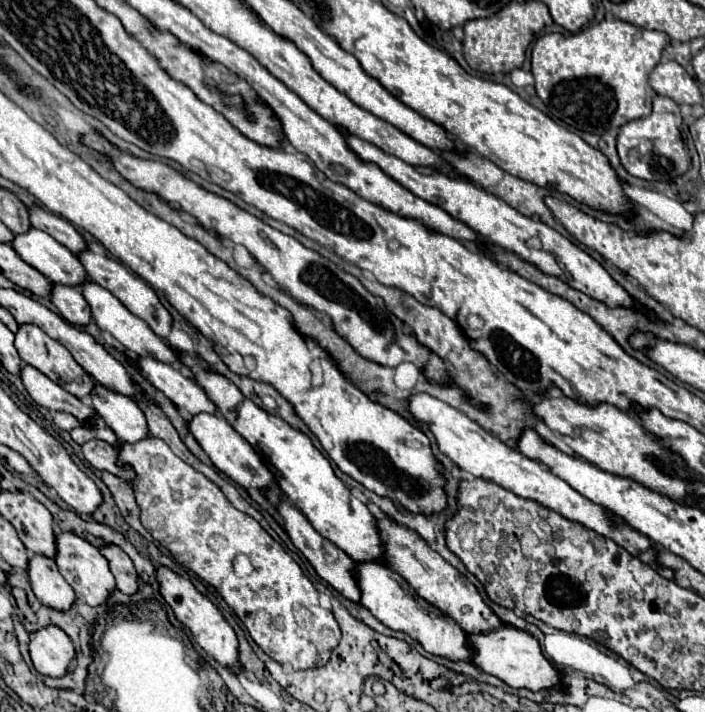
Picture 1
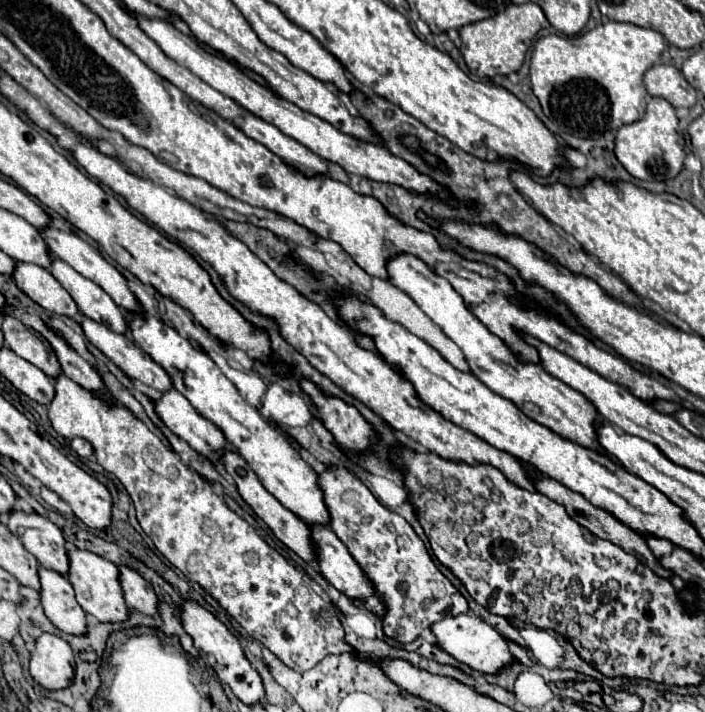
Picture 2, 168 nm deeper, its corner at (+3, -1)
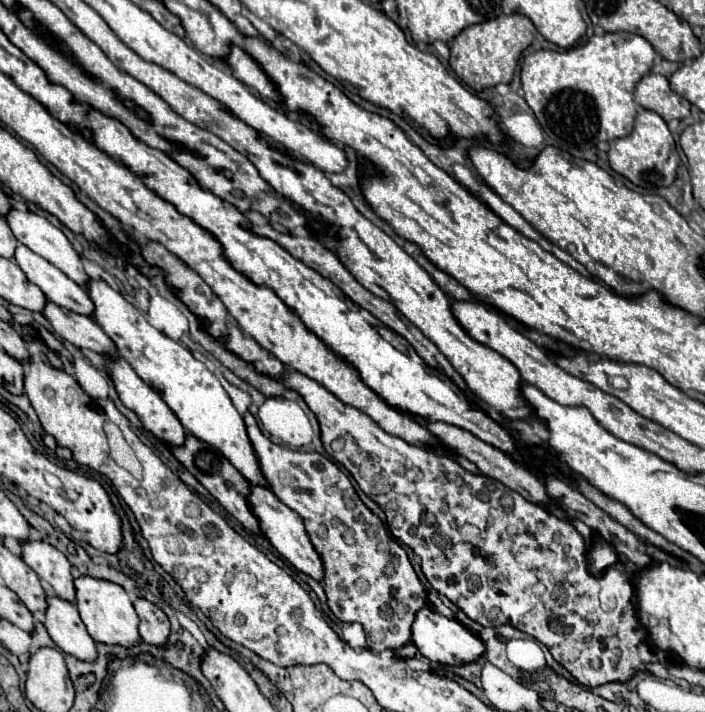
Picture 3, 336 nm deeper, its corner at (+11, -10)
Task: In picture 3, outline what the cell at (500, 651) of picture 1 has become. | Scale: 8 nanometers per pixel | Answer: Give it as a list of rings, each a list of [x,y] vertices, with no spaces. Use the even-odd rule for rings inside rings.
[[[433,611],[417,613],[417,619],[413,623],[413,643],[427,659],[443,663],[443,665],[457,665],[457,667],[475,663],[485,653],[485,645],[479,637],[475,637],[469,629],[465,629],[457,621],[451,621],[451,619],[439,615],[439,613],[433,613]]]

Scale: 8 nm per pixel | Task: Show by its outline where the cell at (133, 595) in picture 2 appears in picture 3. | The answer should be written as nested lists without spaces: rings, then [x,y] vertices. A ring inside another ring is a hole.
[[[137,597],[133,601],[133,607],[139,617],[139,635],[143,641],[151,645],[165,645],[165,639],[169,637],[169,619],[167,615],[153,605],[151,601]]]

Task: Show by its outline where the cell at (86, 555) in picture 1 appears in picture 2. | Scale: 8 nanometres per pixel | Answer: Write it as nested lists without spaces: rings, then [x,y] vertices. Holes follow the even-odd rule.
[[[71,550],[69,560],[71,560],[71,566],[69,566],[67,580],[75,588],[77,602],[81,604],[81,608],[87,614],[91,614],[93,618],[97,618],[99,622],[125,622],[129,618],[131,608],[127,606],[127,602],[121,594],[119,568],[113,562],[101,558],[93,552],[87,552],[87,550]]]

